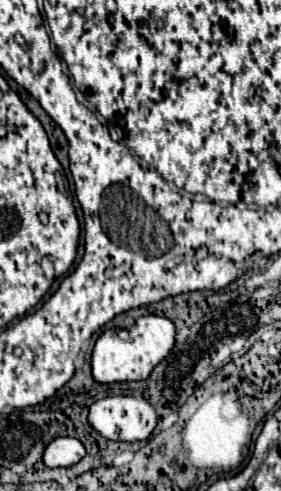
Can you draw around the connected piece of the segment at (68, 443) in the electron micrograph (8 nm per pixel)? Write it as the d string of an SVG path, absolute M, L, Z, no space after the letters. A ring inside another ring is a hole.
M54 438L44 454L42 454L42 462L48 468L60 468L60 466L72 466L76 464L82 456L86 454L84 446L80 440L76 438Z

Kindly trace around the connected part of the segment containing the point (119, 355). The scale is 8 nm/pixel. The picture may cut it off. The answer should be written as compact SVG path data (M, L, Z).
M142 316L128 328L128 338L118 338L112 330L106 330L94 346L92 352L92 376L100 384L124 382L124 380L146 380L152 368L168 356L174 346L174 324L164 316Z

